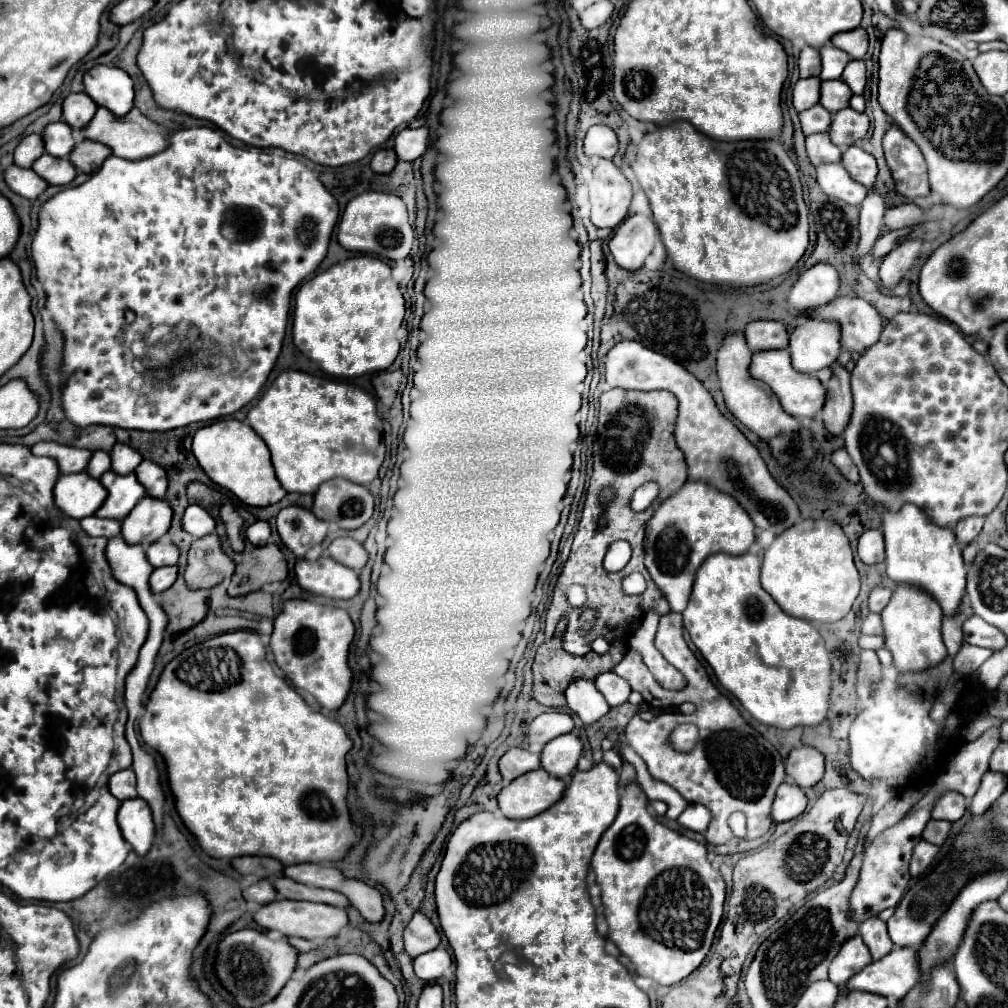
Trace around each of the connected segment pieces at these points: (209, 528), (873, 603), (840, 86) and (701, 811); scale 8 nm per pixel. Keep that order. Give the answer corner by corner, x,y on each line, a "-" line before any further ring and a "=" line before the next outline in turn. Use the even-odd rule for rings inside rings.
188,505
182,515
182,529
190,533
194,539
200,539
208,533
212,533
216,527
214,519
204,511
200,505
=
874,587
872,593
870,593
870,599
868,599
868,609
872,613
880,613
886,607
886,603
890,601
890,595
892,595
892,589
888,589
888,587
=
842,79
820,83
820,105
826,107
830,113
836,113
848,107
850,97
852,97
852,91
=
688,805
686,811
678,817
678,823
690,831
706,831
712,815
704,805

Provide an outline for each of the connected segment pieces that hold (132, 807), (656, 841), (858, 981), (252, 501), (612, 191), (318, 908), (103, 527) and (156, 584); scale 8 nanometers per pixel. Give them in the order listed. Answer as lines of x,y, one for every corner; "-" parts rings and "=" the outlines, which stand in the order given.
138,797
122,801
118,809
118,825
124,839
138,855
144,855
152,847
156,839
156,825
152,819
152,811
144,799
=
640,785
624,787
618,817
594,851
592,869
602,889
608,937
634,963
636,975
674,985
704,961
722,919
724,879
708,863
702,843
668,829
650,815
=
894,947
880,961
872,961
860,973
856,973
844,987
840,995
850,995
852,991
876,993
888,999
902,999
920,979
918,955
910,947
=
236,419
214,421
196,431
192,441
192,451
204,473
216,485
232,491
246,505
268,507
278,503
286,495
282,485
276,481
266,443
254,433
254,429
248,423
=
600,159
590,181
592,223
614,229
628,213
632,185
610,159
=
276,899
268,905
262,905
252,913
252,919
264,929
276,929
286,937
302,937
302,939
332,937
348,923
344,909
326,903
308,903
308,901
292,901
292,899
=
96,515
84,517
80,521
82,529
90,535
90,537
106,537
112,539
116,535
120,535
120,523
116,519
100,519
=
160,567
160,569
154,569
154,573
150,575
150,589
154,593
166,591
176,581
176,573
178,573
178,567

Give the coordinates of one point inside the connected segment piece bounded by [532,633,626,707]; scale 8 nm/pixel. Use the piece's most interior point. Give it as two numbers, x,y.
554,669

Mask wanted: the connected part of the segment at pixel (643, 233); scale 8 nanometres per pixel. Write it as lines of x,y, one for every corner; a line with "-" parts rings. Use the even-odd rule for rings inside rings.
628,215
616,229
608,243
612,257
624,269
640,269
650,255
658,229
646,215

